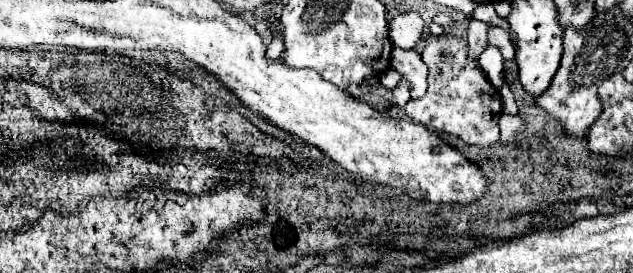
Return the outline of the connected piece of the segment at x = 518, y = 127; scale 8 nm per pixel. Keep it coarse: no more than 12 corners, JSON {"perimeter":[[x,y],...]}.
{"perimeter":[[502,110],[498,126],[500,140],[518,138],[524,132],[522,120]]}

